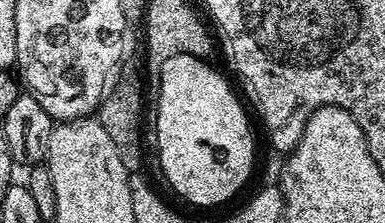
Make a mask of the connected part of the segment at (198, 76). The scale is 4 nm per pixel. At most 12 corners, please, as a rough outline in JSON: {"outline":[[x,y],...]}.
{"outline":[[195,55],[156,76],[167,185],[194,207],[254,171],[251,116]]}

